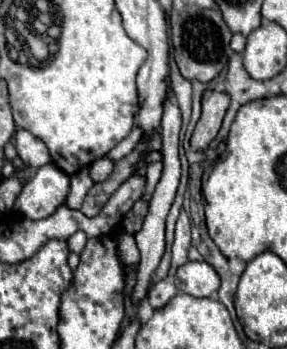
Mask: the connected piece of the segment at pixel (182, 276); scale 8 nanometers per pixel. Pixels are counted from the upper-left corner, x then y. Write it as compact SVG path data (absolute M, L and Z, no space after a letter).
M186 262L178 268L174 284L184 294L196 298L212 298L220 288L220 278L208 262Z

